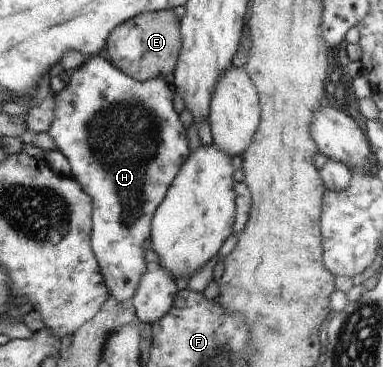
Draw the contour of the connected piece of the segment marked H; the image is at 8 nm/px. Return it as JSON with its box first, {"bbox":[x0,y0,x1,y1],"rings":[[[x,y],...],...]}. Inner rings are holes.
{"bbox":[47,53,190,303],"rings":[[[98,53],[88,57],[53,98],[56,109],[51,129],[47,133],[68,159],[71,176],[92,199],[92,250],[100,263],[109,295],[118,303],[130,302],[146,271],[142,259],[142,241],[151,235],[153,215],[164,201],[168,187],[186,157],[190,155],[184,127],[178,113],[174,111],[174,93],[164,83],[164,78],[152,78],[145,82],[135,80],[112,64],[103,53]]]}

